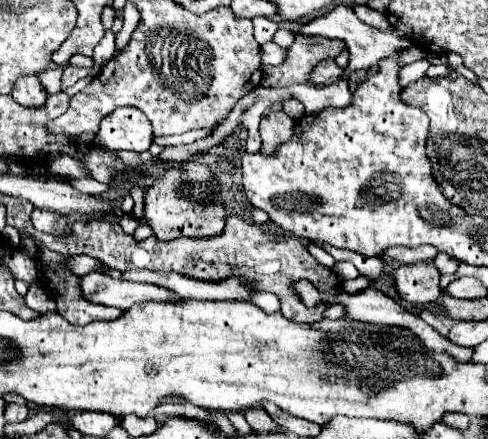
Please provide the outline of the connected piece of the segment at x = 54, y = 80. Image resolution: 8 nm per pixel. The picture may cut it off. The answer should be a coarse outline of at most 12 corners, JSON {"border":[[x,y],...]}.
{"border":[[57,65],[39,73],[47,93],[63,91]]}

